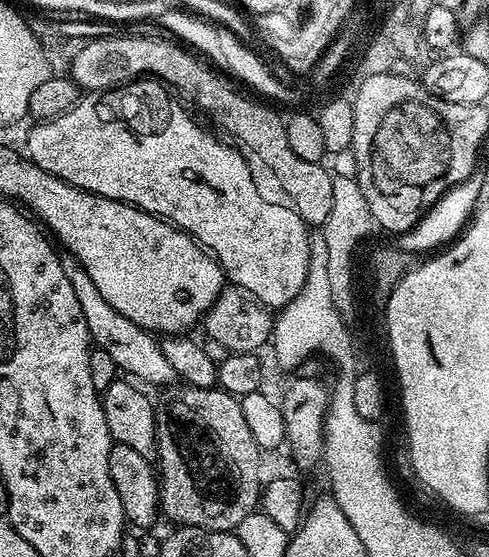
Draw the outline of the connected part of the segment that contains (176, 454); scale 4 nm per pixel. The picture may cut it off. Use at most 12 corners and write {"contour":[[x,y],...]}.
{"contour":[[223,388],[155,401],[160,510],[230,532],[262,450]]}

